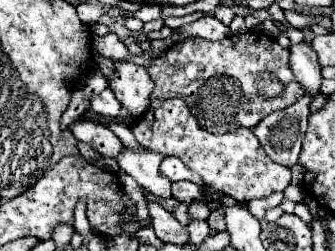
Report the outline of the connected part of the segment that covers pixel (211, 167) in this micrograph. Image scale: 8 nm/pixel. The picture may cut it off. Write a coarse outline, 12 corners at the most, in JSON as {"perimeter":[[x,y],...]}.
{"perimeter":[[178,98],[154,100],[138,144],[178,156],[238,202],[282,192],[250,128],[214,136]]}

